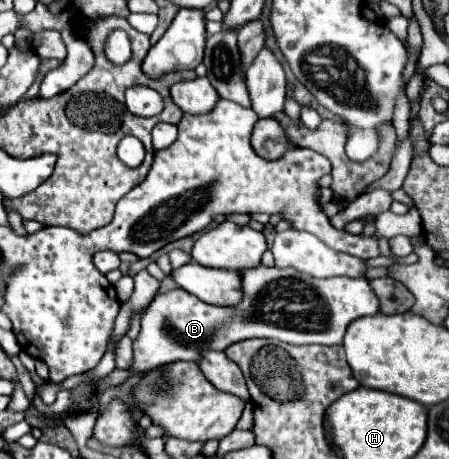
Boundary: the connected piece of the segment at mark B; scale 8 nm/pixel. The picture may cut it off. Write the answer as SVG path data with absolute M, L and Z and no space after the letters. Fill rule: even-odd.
M257 265L251 269L241 269L241 285L243 285L243 299L231 307L209 305L197 299L195 295L187 293L185 289L173 289L167 293L159 293L153 303L149 305L147 313L141 319L139 337L133 341L133 361L131 371L145 371L157 365L167 365L173 361L201 361L203 351L225 351L229 345L245 339L267 337L277 339L291 345L341 345L345 329L351 321L375 315L379 311L377 297L369 289L367 279L351 279L351 277L329 277L329 279L315 279L307 273L301 273L293 267L267 267Z

